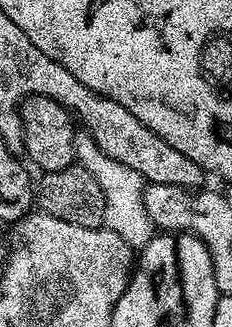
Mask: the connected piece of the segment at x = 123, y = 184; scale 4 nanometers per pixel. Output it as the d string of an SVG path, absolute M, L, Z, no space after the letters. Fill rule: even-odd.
M87 133L78 134L74 138L73 153L80 167L87 169L87 173L91 173L95 181L99 181L99 189L103 189L104 226L110 231L119 233L119 237L123 237L123 241L127 241L127 245L134 249L140 249L149 244L155 234L155 228L153 222L147 217L147 209L141 200L143 190L141 175L135 173L135 169L129 169L127 165L107 157L107 153L103 153L103 149L99 149L99 145Z

